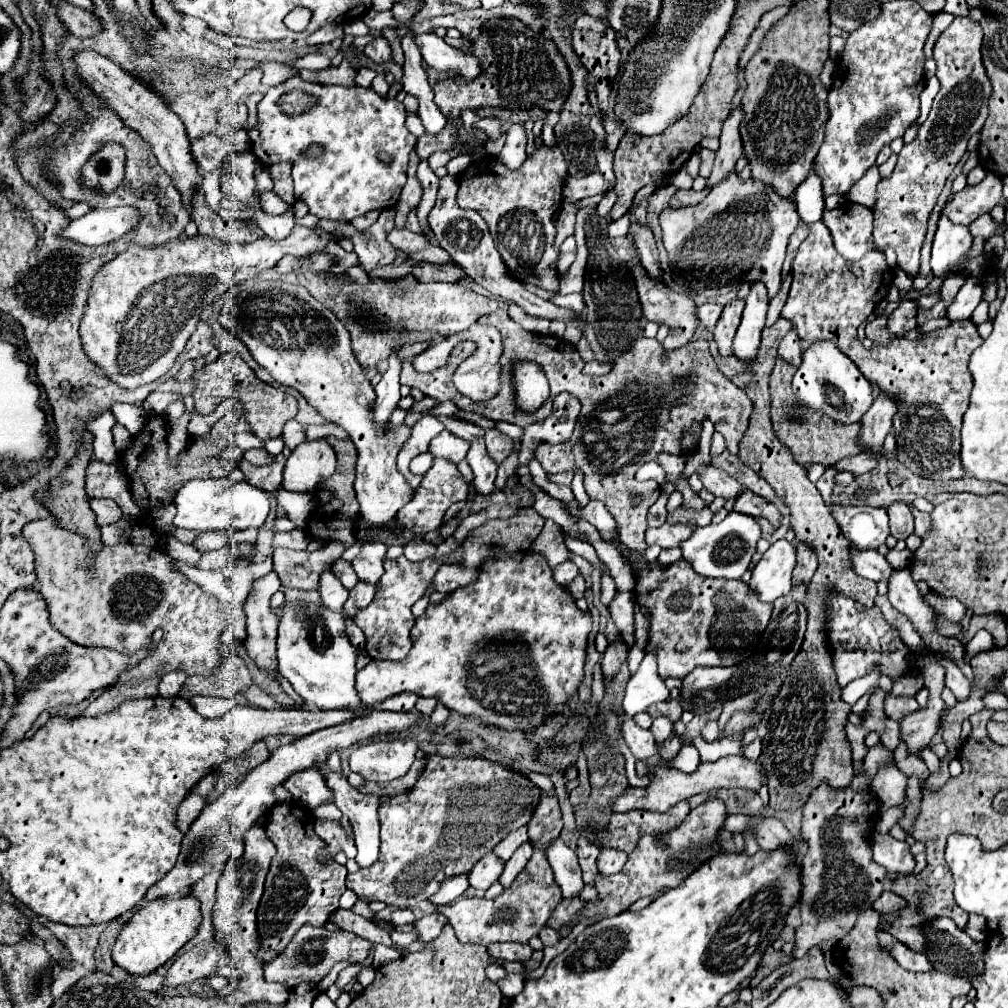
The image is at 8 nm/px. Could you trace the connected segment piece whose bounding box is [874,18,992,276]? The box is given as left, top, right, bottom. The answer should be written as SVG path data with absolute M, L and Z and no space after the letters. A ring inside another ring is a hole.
M954 18L954 22L940 34L934 44L940 92L934 98L926 122L920 124L916 138L900 150L898 164L892 174L878 182L878 196L874 204L874 248L892 248L898 256L898 266L908 276L918 274L928 216L936 206L948 176L964 156L970 136L984 126L988 116L988 96L992 88L982 66L980 46L982 28L970 18Z

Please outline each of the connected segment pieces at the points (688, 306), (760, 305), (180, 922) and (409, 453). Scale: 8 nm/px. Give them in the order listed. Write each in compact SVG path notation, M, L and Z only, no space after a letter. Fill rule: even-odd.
M634 254L634 260L630 264L630 274L634 278L634 284L636 284L636 290L638 290L638 298L640 298L640 304L644 308L644 316L654 316L654 322L660 322L660 324L668 324L670 326L670 334L666 336L666 340L662 342L662 346L666 350L674 350L674 348L680 348L680 346L688 344L692 340L692 336L694 336L696 326L698 326L694 302L690 298L686 298L684 294L672 292L664 282L650 280L648 274L640 266L638 254ZM668 316L674 316L674 318L668 318Z
M752 282L752 290L746 298L746 308L732 344L732 352L740 362L750 364L758 356L766 310L768 310L768 290L764 282Z
M194 896L150 900L144 908L138 908L122 928L112 950L112 960L128 974L150 974L194 938L200 920L202 912Z
M426 413L422 419L412 426L412 438L407 440L406 446L400 450L398 454L398 470L404 474L406 482L412 488L420 486L422 476L416 476L408 470L408 462L410 458L418 456L421 453L427 452L429 443L434 436L438 436L444 430L442 423L433 415Z

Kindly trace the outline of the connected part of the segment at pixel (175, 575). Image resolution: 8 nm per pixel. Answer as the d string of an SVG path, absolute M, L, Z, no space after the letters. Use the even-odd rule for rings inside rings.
M54 518L34 520L24 526L24 536L32 544L36 554L36 576L40 584L40 594L46 600L46 608L50 614L50 624L66 634L72 642L82 646L108 646L120 652L132 654L136 648L144 648L150 644L152 632L156 628L164 630L162 642L156 646L156 652L148 656L146 664L138 664L130 674L134 680L150 678L158 670L172 670L176 666L184 668L192 674L208 674L218 666L218 650L216 638L224 632L226 620L224 612L216 598L204 594L194 582L190 582L180 570L174 568L174 558L168 556L160 548L148 548L142 544L120 542L114 546L106 546L100 542L100 550L92 552L92 544L84 534L62 530Z

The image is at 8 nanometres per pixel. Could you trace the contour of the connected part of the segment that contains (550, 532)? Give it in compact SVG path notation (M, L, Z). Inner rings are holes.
M546 520L542 532L532 542L530 550L536 550L536 552L544 554L546 560L548 560L548 564L552 568L558 566L558 564L562 564L570 556L570 550L566 548L566 544L562 540L562 528L554 520Z

